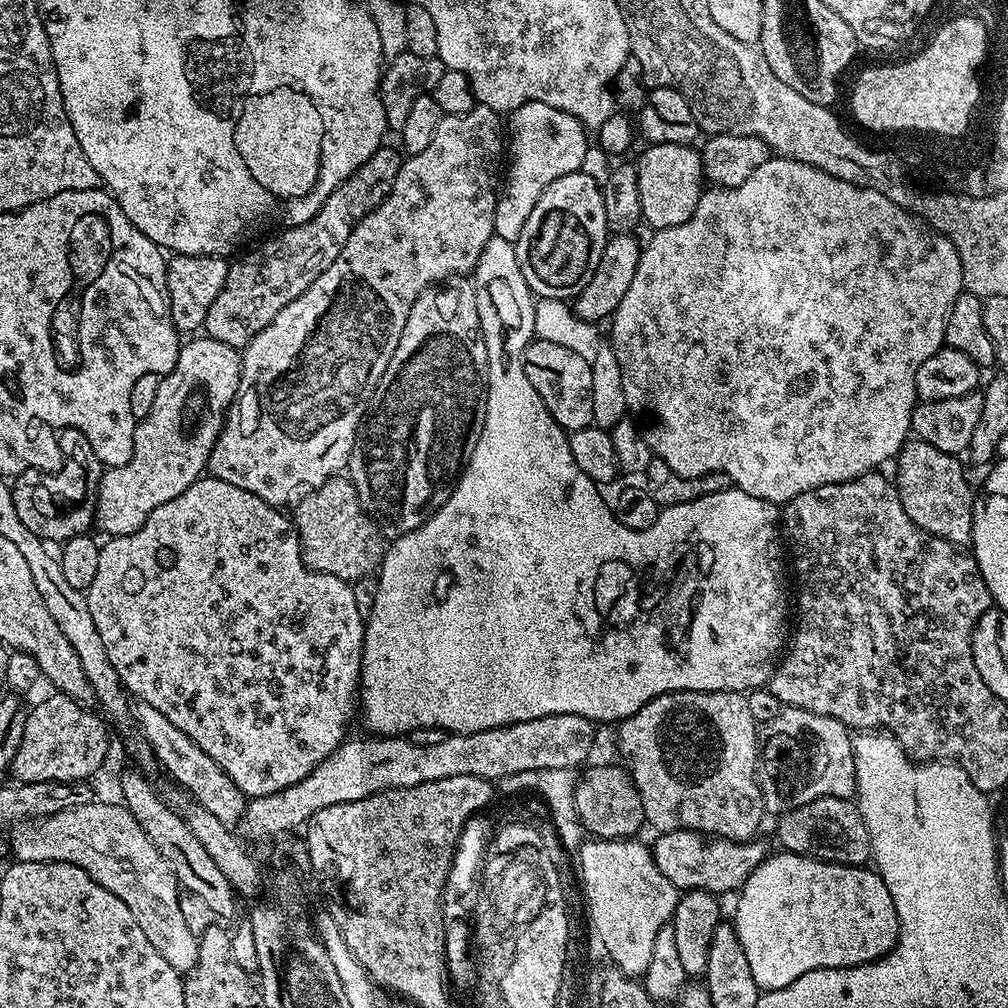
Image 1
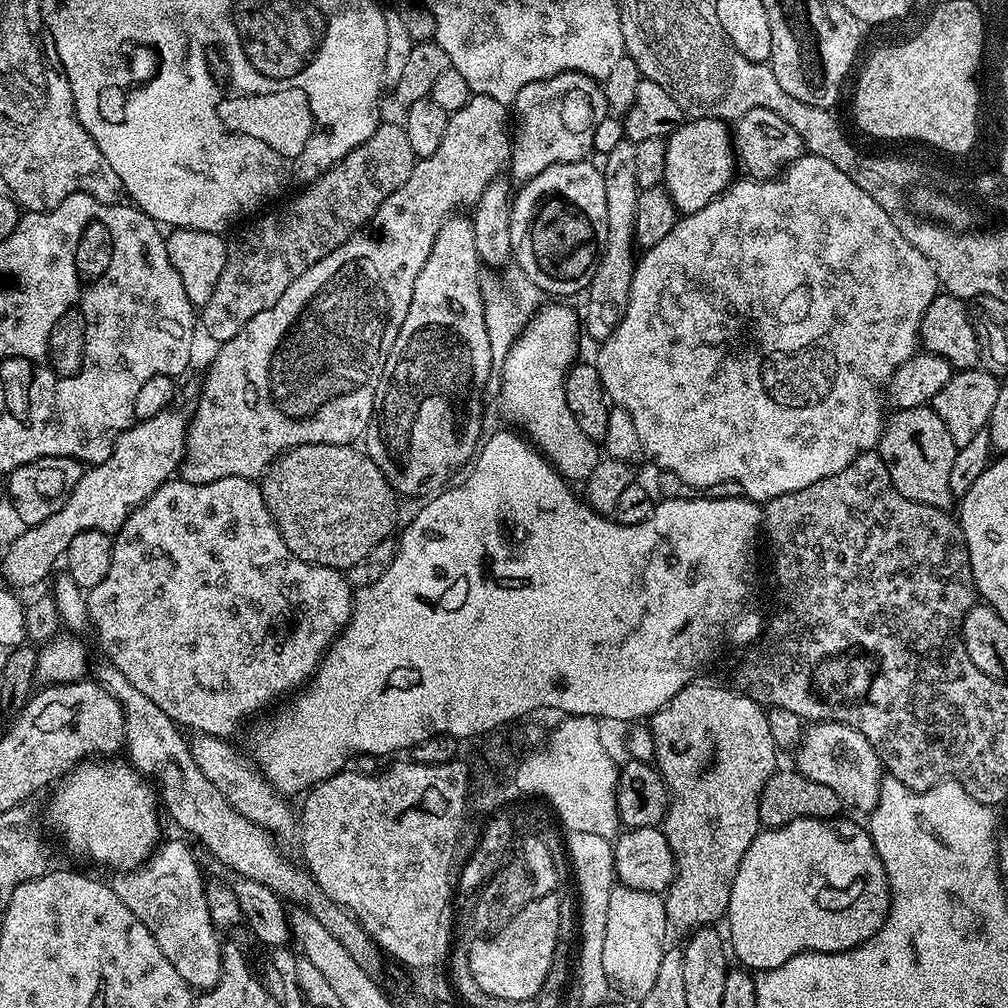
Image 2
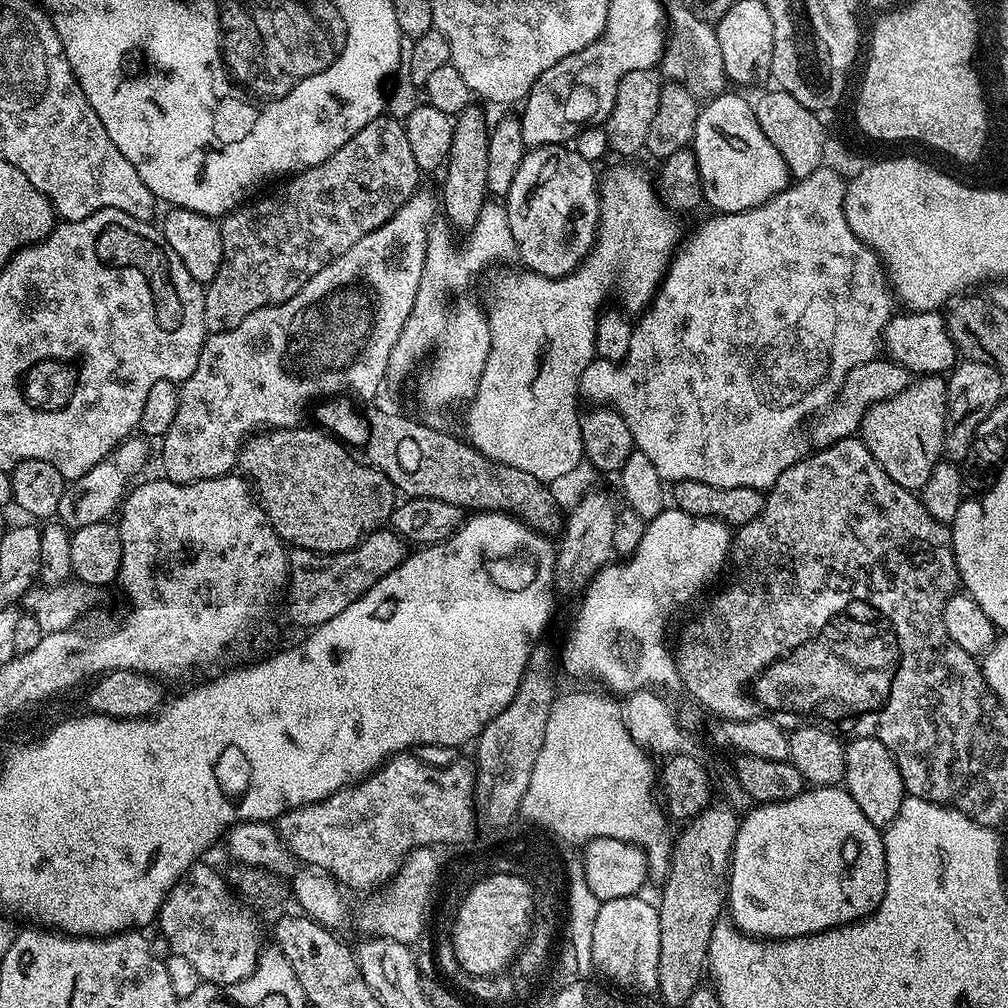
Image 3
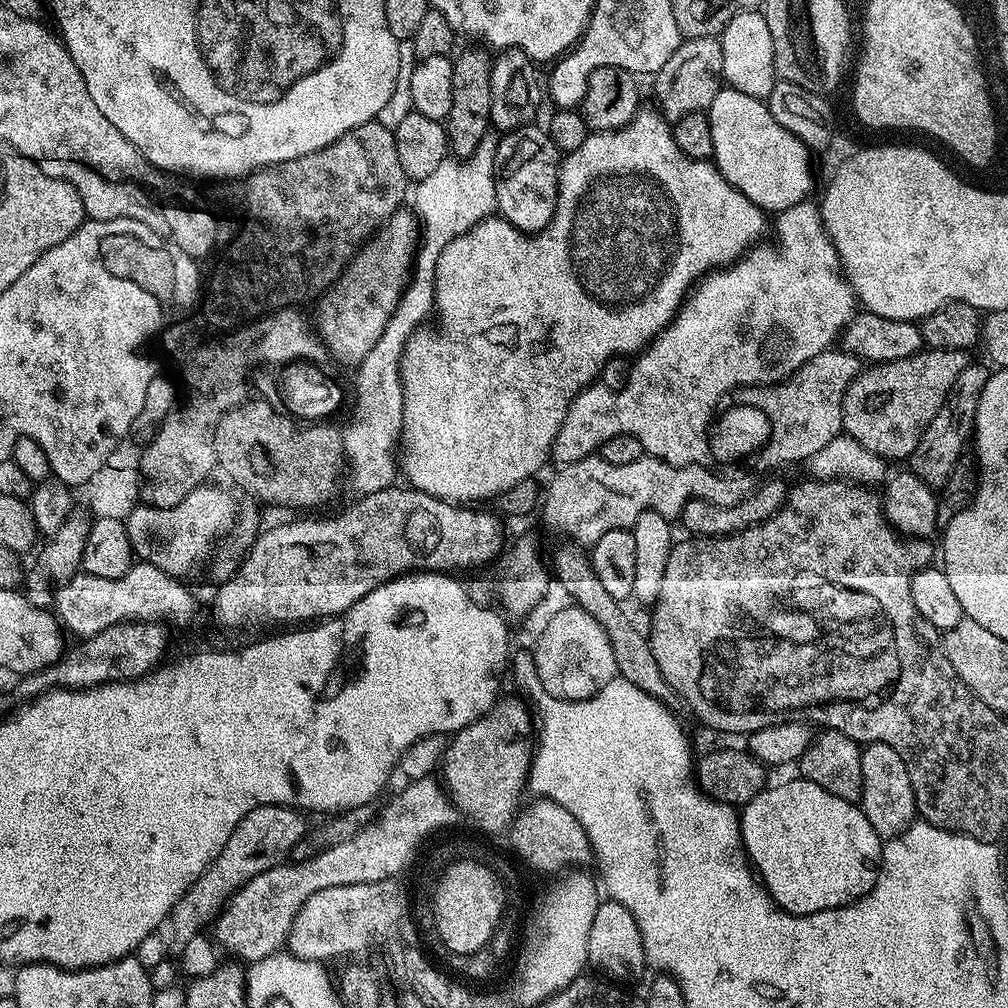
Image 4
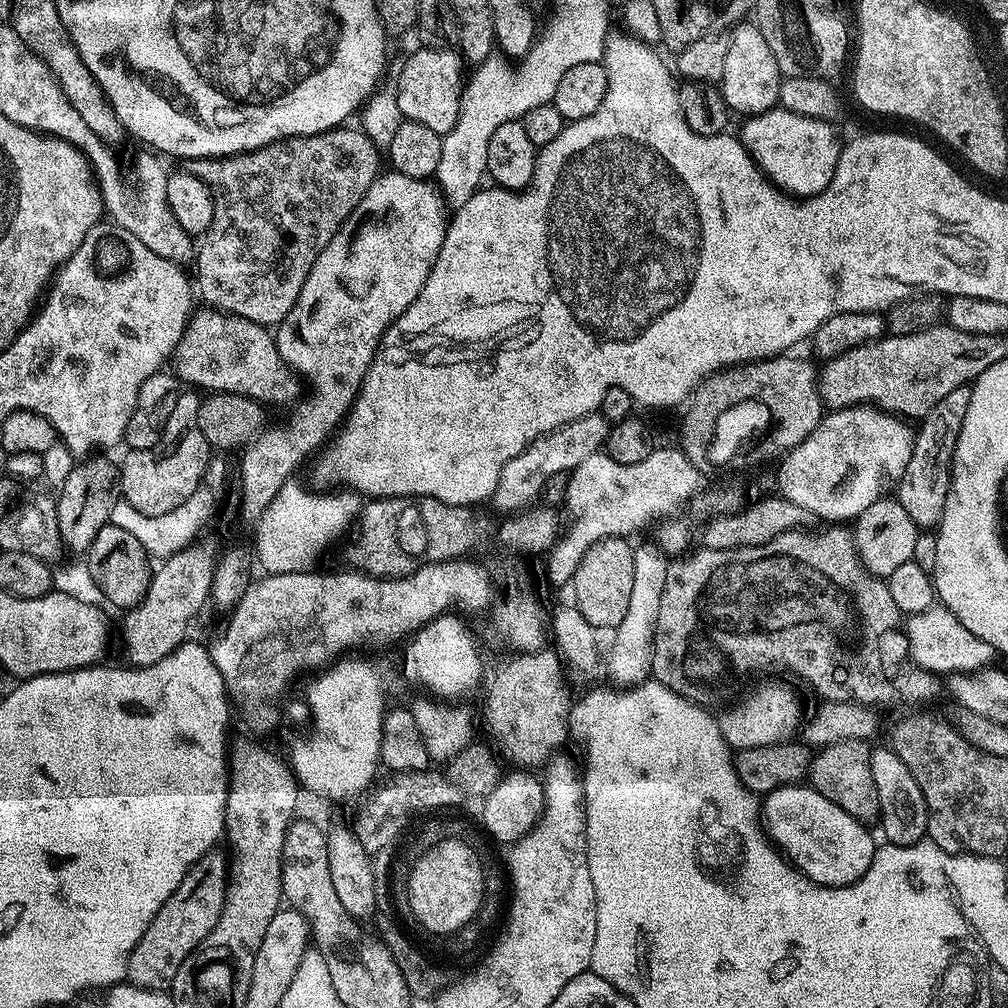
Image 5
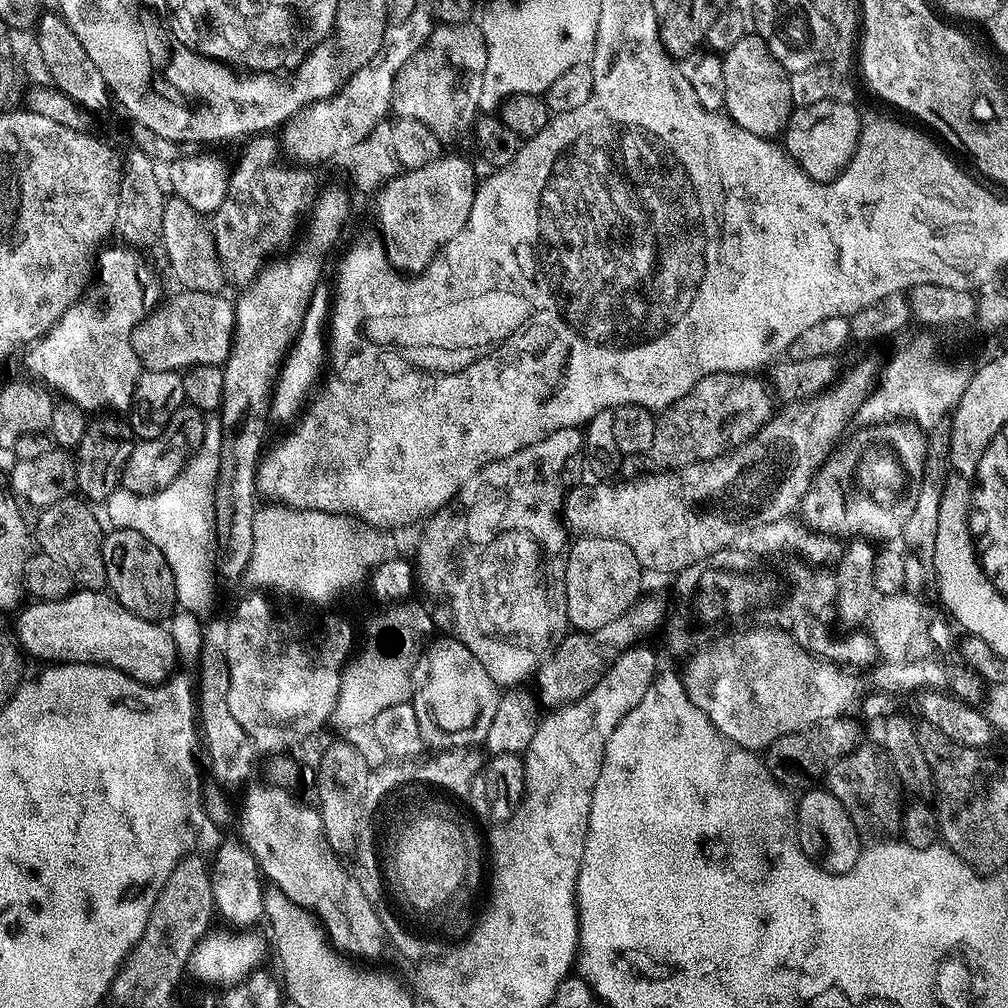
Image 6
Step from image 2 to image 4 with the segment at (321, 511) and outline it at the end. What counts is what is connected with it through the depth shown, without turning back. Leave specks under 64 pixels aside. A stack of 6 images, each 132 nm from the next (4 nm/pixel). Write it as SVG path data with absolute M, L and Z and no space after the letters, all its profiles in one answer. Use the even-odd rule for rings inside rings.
M252 398L219 420L214 438L217 467L248 495L266 504L314 508L328 503L346 466L341 429L328 424L299 426L273 406Z

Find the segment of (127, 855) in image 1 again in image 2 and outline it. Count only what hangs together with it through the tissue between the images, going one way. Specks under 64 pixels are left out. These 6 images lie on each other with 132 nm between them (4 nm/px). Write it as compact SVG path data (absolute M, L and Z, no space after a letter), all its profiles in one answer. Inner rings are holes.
M167 840L139 868L113 875L110 887L122 902L126 902L134 918L154 934L158 950L166 954L170 966L182 974L189 988L207 990L220 981L221 933L212 924L207 908L208 896L204 892L204 876L191 850L180 840Z

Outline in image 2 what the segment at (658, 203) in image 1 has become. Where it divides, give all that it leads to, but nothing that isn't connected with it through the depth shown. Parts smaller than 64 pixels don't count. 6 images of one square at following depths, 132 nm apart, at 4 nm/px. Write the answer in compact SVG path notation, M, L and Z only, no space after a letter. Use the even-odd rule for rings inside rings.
M689 119L667 137L663 187L668 189L677 213L687 214L702 210L702 206L715 200L733 183L732 171L737 171L737 168L734 136L725 121Z

